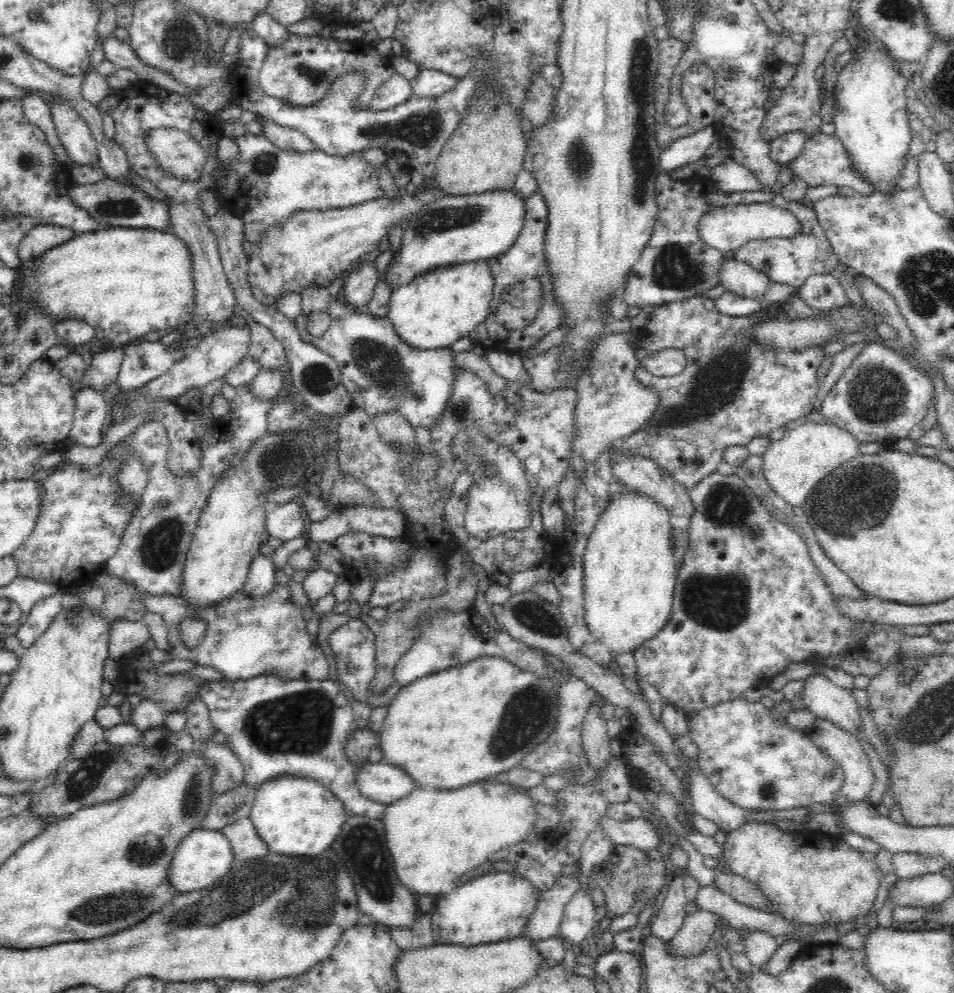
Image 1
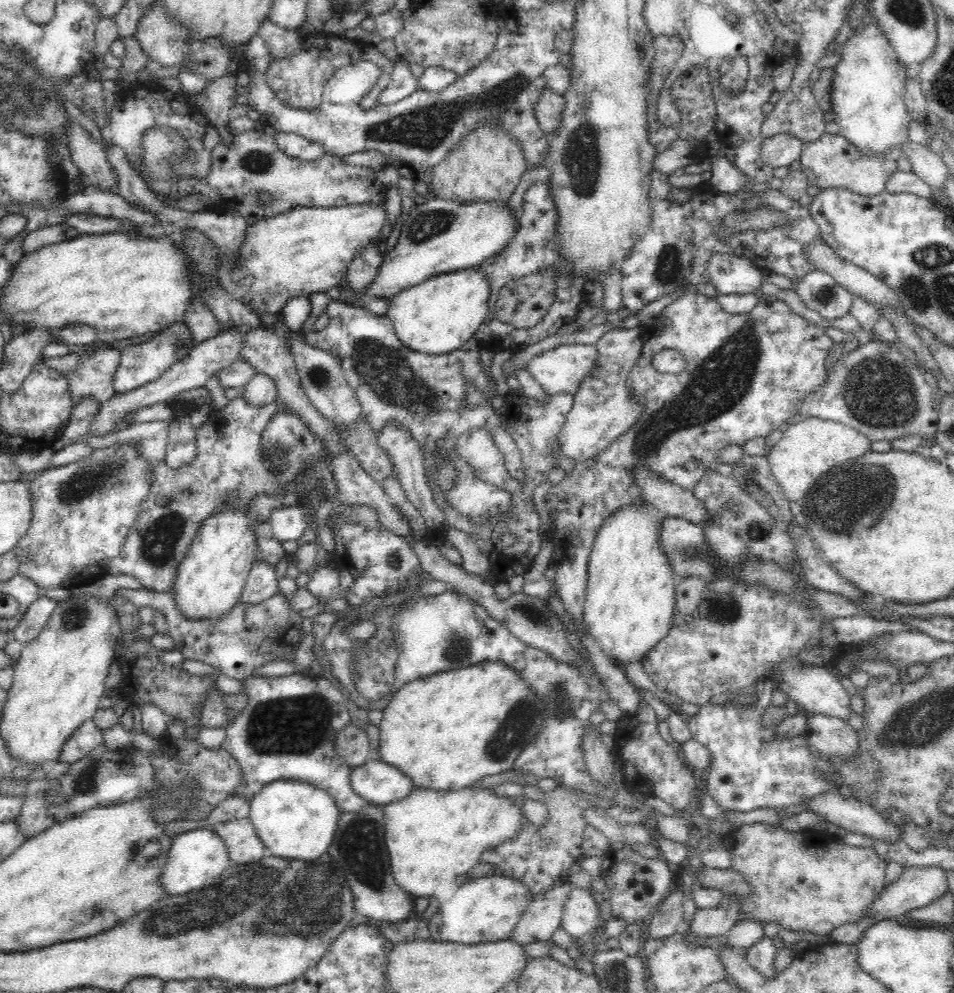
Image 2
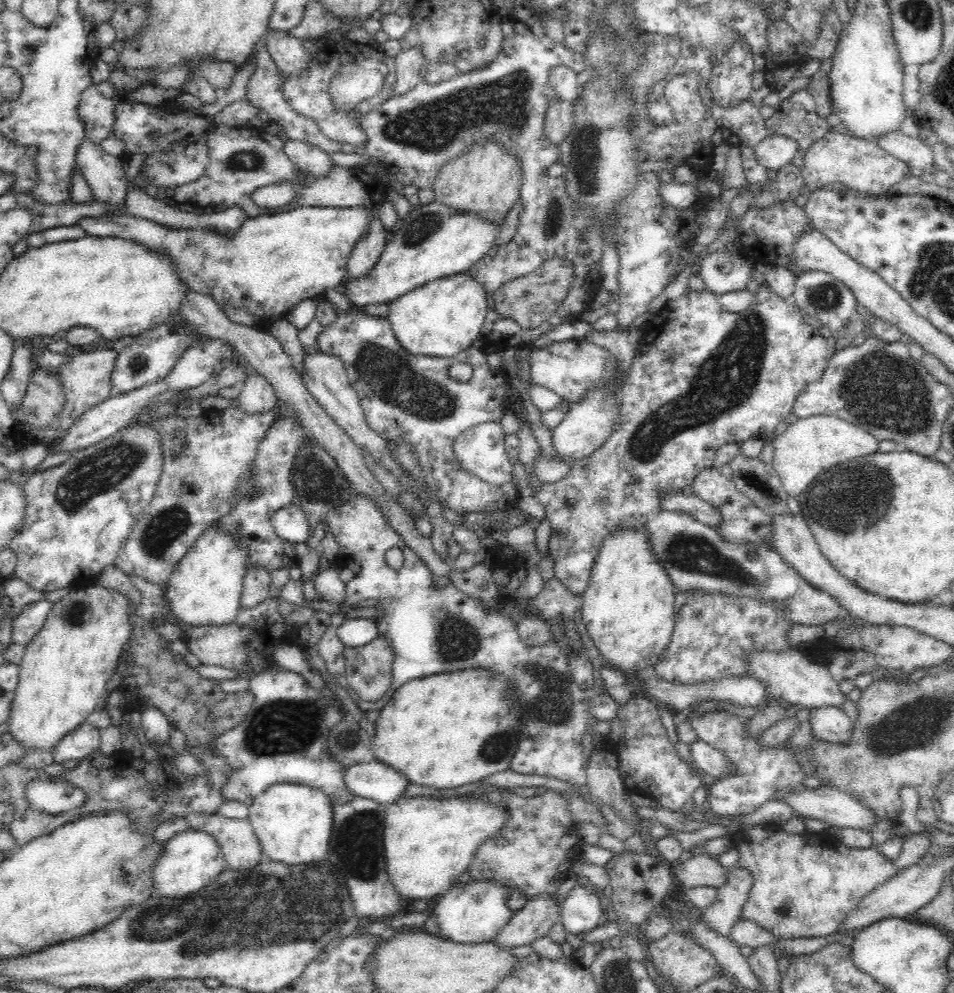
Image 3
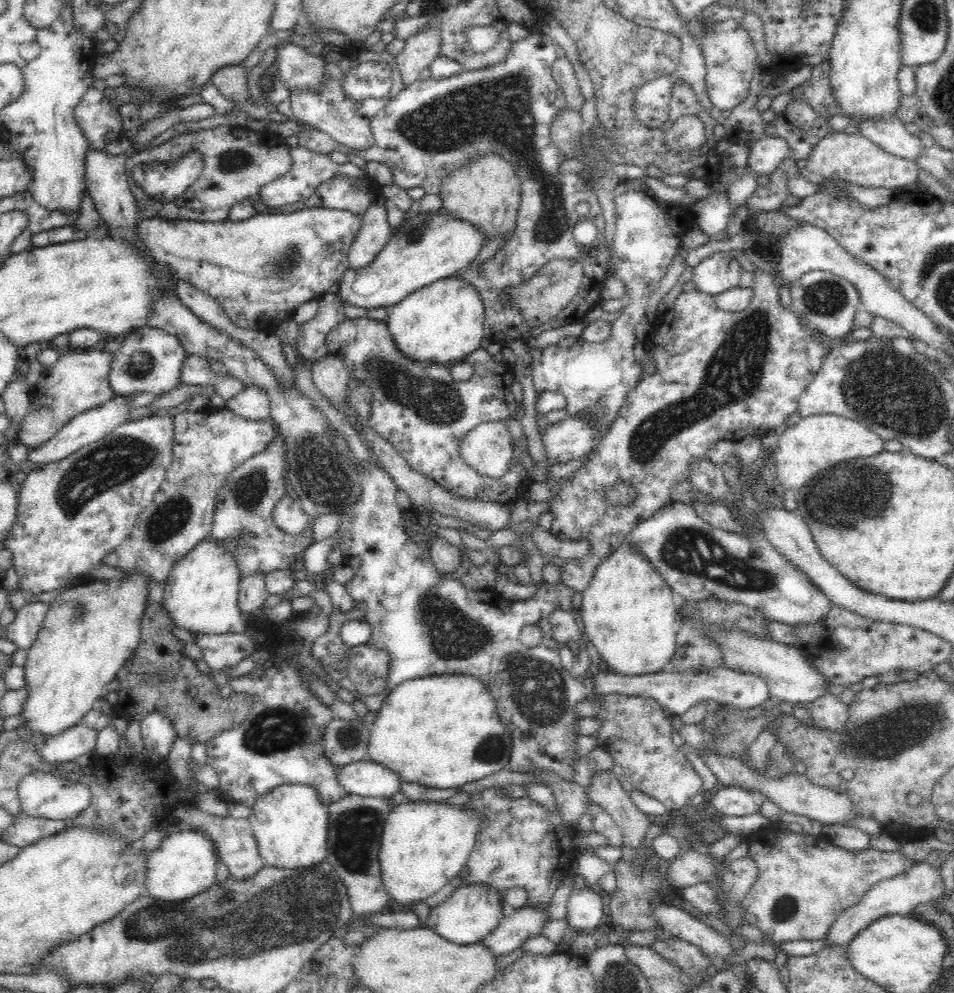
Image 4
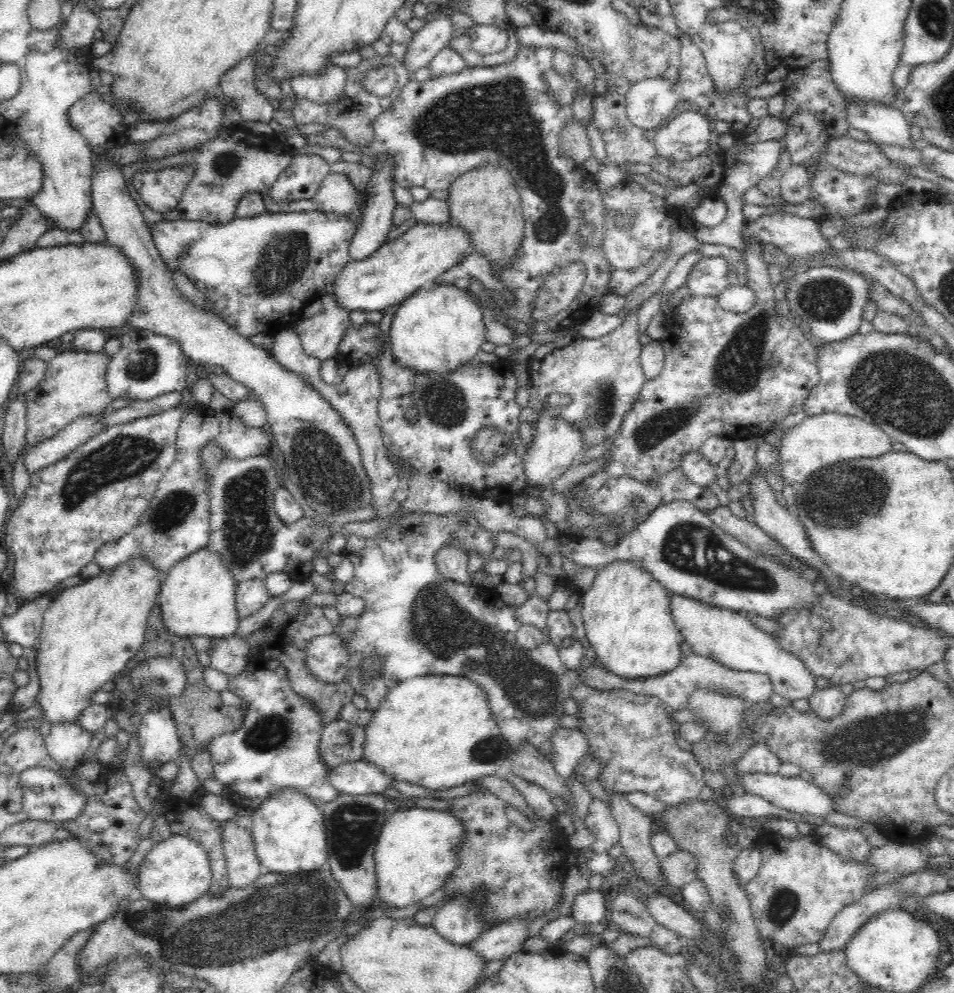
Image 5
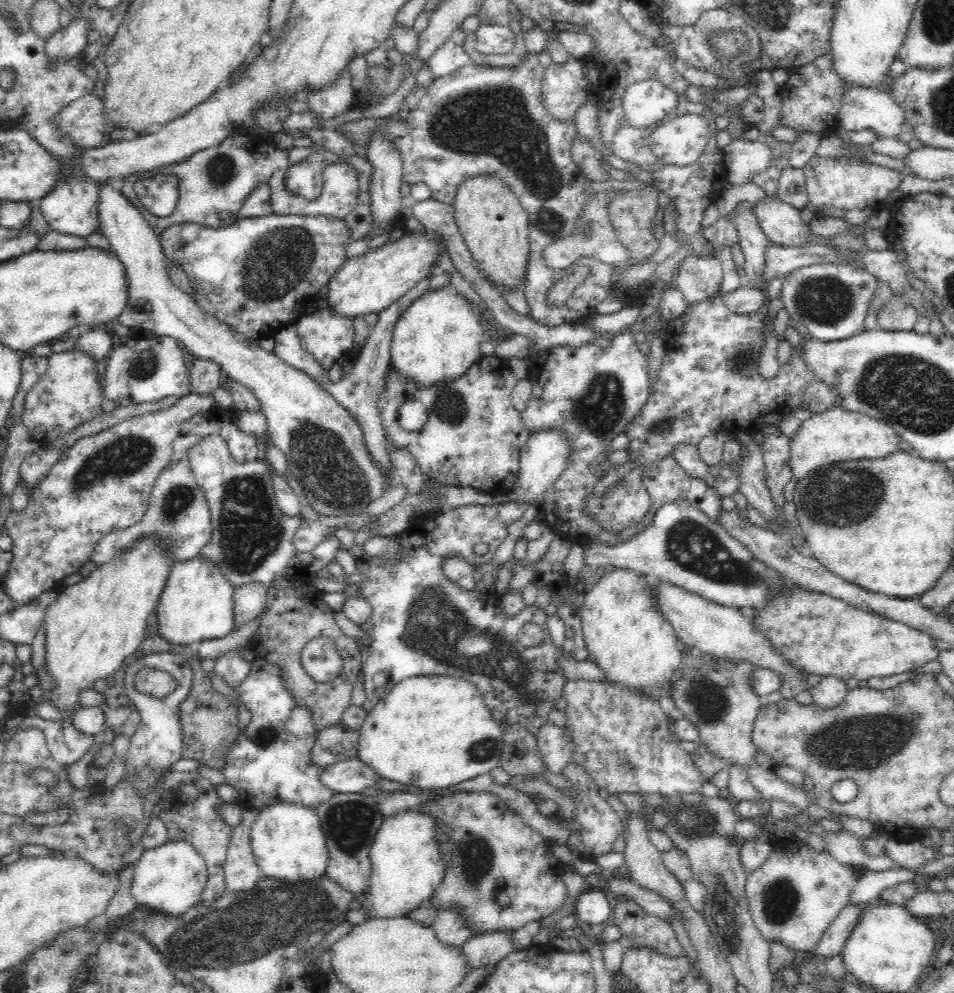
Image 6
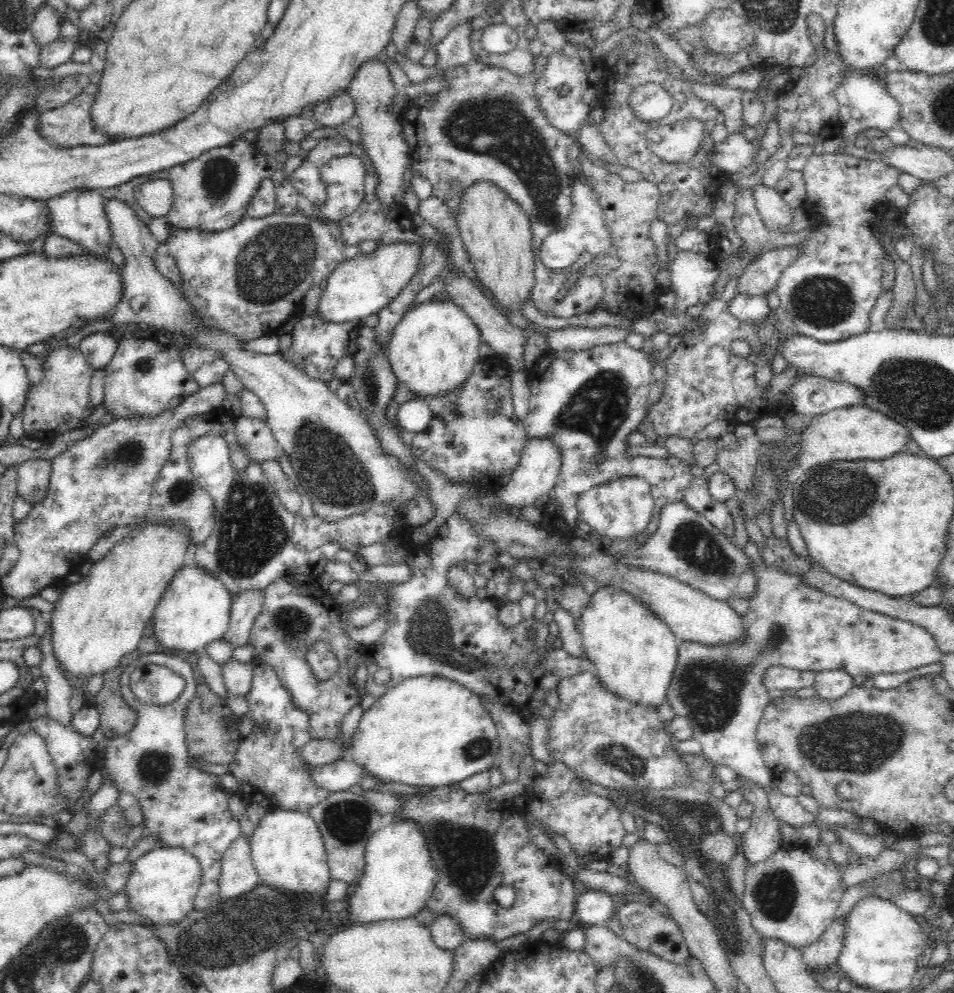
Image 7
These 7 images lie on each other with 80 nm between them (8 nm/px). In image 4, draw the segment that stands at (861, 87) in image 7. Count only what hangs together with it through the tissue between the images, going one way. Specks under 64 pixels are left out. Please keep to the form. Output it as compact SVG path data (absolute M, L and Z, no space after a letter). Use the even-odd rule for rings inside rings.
M862 119L856 125L859 134L874 142L879 148L897 158L912 160L918 164L919 156L926 154L927 148L922 144L920 138L909 134L900 119L878 119L871 122L870 119Z

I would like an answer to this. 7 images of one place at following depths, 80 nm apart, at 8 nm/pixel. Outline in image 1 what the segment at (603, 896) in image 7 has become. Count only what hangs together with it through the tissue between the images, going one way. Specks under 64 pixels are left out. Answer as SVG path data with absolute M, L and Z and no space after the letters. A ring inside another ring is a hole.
M585 889L578 891L566 904L560 920L559 933L571 945L584 945L589 941L594 926L596 909Z

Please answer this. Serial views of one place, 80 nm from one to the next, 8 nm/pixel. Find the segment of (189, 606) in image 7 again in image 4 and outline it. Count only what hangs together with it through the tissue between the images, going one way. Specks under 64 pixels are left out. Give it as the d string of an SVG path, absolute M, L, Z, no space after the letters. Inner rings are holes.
M206 536L172 567L170 576L164 584L162 607L168 612L174 625L194 634L244 632L248 624L238 605L241 580L242 575L234 557L221 542Z

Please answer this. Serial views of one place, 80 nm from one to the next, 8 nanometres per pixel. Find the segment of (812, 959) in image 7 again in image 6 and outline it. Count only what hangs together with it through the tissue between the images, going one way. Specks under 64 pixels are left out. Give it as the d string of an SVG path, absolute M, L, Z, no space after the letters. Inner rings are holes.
M882 893L877 898L869 902L858 902L858 904L848 904L842 908L838 916L832 920L830 926L824 931L821 940L814 950L808 952L808 955L832 956L838 954L845 947L845 942L850 936L852 929L856 926L863 910L868 905L884 903L881 898Z

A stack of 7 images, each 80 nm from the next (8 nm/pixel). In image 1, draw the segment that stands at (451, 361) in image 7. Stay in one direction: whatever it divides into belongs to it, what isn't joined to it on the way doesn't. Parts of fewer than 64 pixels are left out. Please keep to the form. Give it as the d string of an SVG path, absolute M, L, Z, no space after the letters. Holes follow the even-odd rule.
M486 258L476 262L462 262L462 264L432 268L412 278L408 284L396 285L392 288L387 317L392 321L397 335L414 348L430 350L430 348L449 347L456 339L467 336L485 321L489 313L489 304L493 299L494 279Z

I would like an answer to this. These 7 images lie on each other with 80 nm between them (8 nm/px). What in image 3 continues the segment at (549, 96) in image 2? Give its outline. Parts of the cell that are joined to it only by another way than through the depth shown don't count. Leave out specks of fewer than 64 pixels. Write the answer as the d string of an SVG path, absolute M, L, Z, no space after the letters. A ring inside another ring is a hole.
M560 98L555 99L547 105L543 132L558 146L572 131L573 119L573 104Z

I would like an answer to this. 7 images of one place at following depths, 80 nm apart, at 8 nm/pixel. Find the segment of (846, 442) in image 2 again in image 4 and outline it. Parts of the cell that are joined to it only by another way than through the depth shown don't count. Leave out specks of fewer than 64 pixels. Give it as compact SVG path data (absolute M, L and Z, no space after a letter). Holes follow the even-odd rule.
M835 414L812 415L792 423L777 440L773 456L777 479L785 489L796 492L815 474L833 464L858 457L876 456L884 451L884 439L862 423Z

